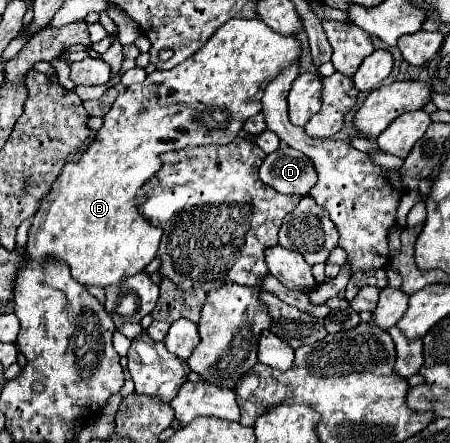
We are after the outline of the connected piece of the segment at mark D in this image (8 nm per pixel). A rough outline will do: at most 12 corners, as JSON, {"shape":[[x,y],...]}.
{"shape":[[278,148],[260,180],[280,194],[306,196],[318,176],[298,150]]}

